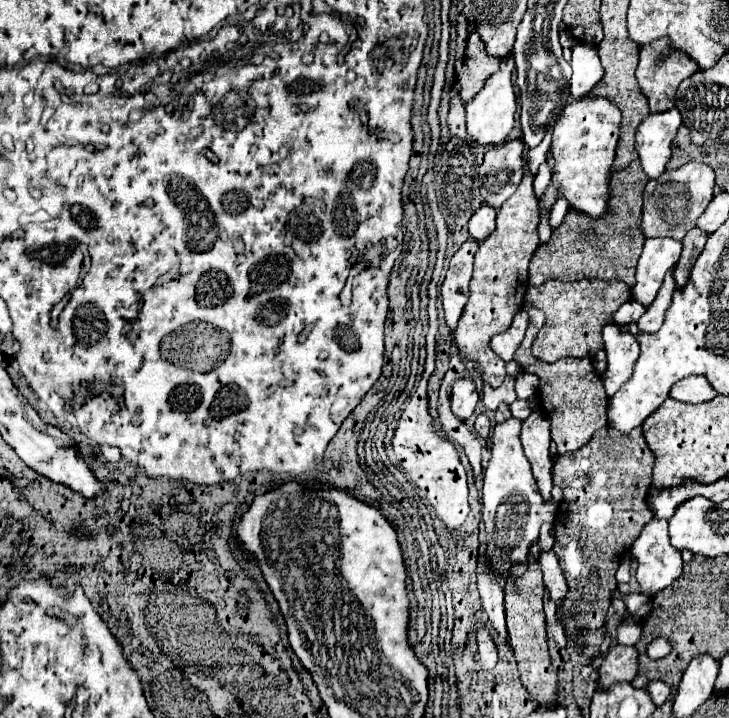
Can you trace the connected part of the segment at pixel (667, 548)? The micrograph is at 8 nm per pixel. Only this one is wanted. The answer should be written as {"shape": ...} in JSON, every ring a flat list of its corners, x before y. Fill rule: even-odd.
{"shape":[[652,518,642,528,640,536,634,540,630,552,638,560,636,580,638,580,640,588,642,588,642,594,646,594,646,596,654,596,656,592,662,592,666,586,670,586,682,574,680,550,672,548,670,538,668,538,668,520,656,520,656,518]]}

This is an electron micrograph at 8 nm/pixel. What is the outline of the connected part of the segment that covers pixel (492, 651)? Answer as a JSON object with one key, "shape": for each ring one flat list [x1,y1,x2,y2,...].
{"shape":[[480,628,476,632,476,640,478,640,478,658,480,658,482,668,492,670,498,662,498,650,496,650,496,644,494,644,490,632,486,628]]}

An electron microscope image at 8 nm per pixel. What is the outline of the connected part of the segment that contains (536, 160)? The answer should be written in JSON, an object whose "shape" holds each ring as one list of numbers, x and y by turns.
{"shape":[[552,125,546,132,542,142,535,148,529,149,528,156,529,156,529,170,533,176,537,174,538,168,540,164,544,163,546,160,547,152,551,146,552,140]]}

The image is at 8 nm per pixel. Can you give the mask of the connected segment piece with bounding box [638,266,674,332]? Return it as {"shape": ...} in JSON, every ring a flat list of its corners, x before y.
{"shape":[[674,266,672,270,666,274,664,278,664,284,656,296,656,300,646,308,646,312,640,316,638,320,638,326,640,330,644,332,656,332,660,330,660,326,664,324,664,316,666,316,666,310,670,308,670,302,672,302,672,294,674,294]]}

